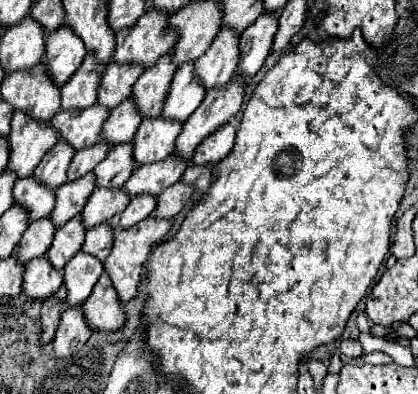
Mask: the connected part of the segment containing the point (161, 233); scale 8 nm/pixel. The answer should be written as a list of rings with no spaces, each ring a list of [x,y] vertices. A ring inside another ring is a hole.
[[[148,216],[144,218],[142,222],[138,222],[136,226],[132,228],[126,228],[126,230],[118,230],[114,232],[114,248],[108,256],[108,260],[104,262],[104,268],[106,272],[110,274],[112,278],[112,284],[120,296],[120,302],[126,304],[130,302],[136,294],[138,294],[138,284],[140,284],[140,276],[144,272],[144,266],[146,266],[146,260],[148,260],[148,254],[160,244],[164,242],[164,236],[168,234],[168,230],[172,228],[172,222],[174,220],[156,220],[156,216]]]

